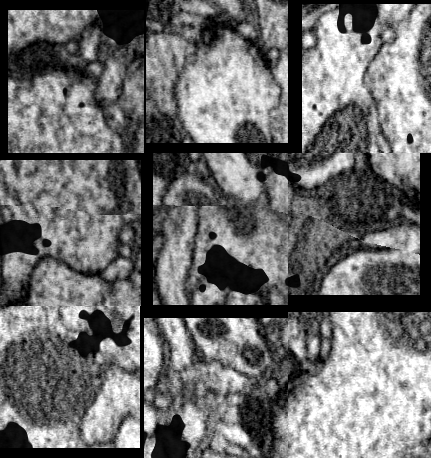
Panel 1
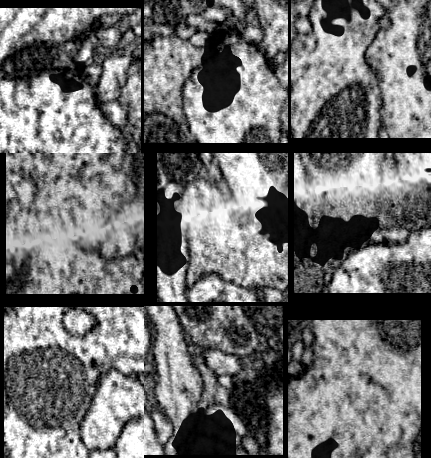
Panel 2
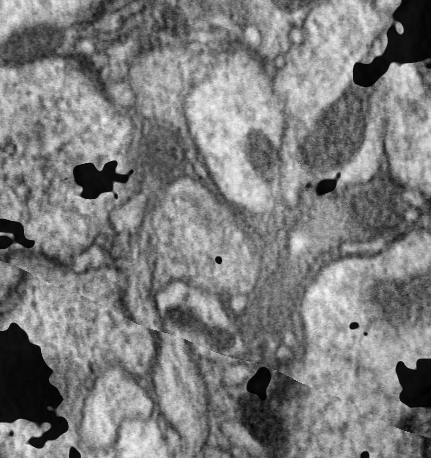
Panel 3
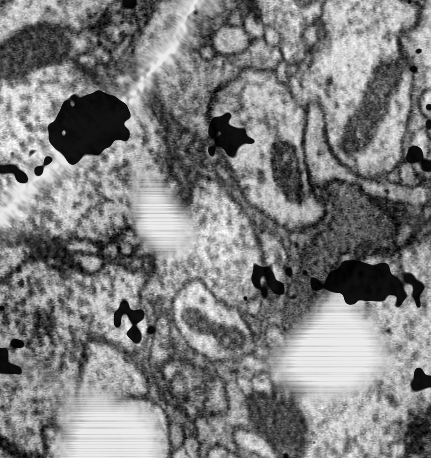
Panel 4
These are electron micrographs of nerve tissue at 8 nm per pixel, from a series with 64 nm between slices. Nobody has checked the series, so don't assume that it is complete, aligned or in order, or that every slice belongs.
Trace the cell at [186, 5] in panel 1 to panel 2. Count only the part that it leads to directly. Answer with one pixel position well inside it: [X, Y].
[213, 14]

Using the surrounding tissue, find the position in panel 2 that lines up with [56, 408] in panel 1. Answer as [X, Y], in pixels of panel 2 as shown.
[56, 416]

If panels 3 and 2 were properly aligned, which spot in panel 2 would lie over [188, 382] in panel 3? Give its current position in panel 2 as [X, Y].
[182, 373]

